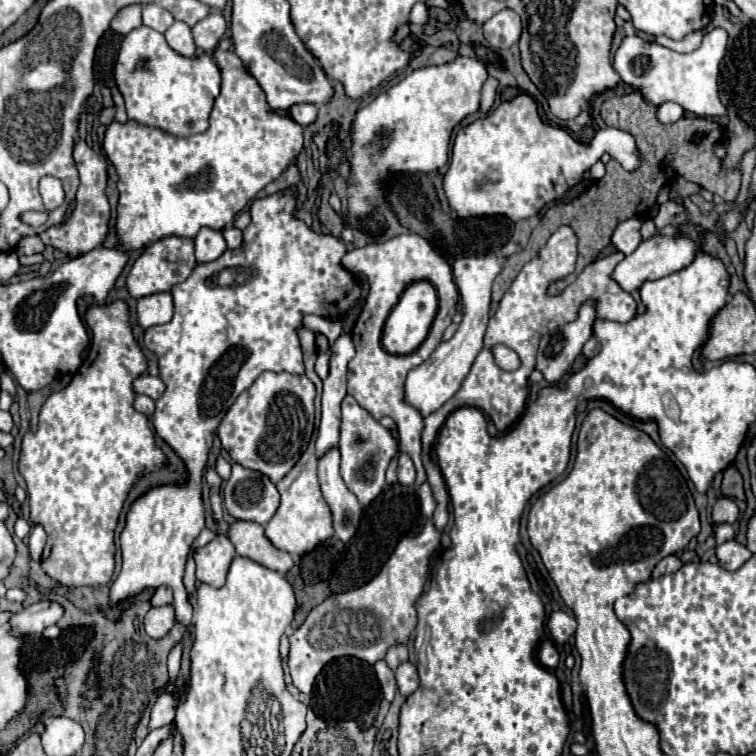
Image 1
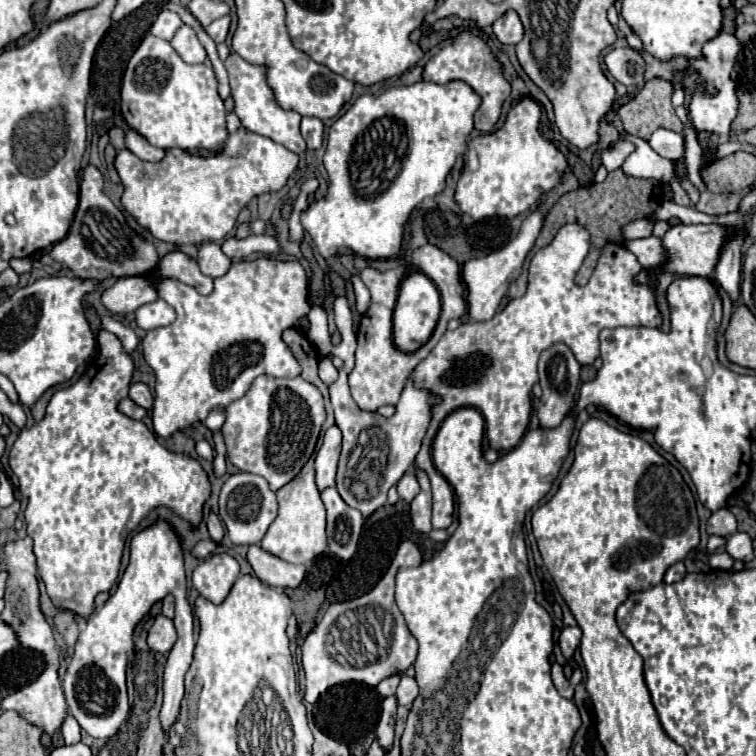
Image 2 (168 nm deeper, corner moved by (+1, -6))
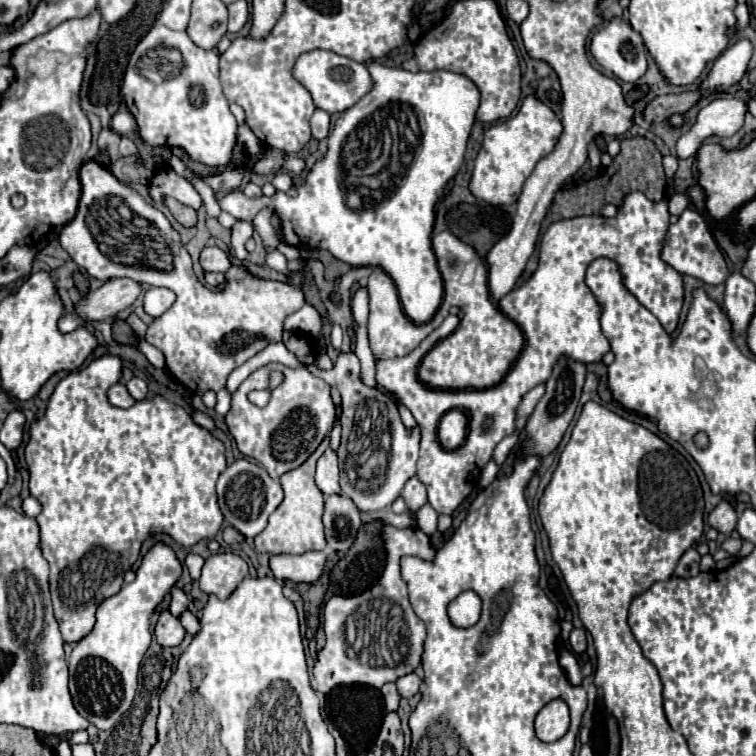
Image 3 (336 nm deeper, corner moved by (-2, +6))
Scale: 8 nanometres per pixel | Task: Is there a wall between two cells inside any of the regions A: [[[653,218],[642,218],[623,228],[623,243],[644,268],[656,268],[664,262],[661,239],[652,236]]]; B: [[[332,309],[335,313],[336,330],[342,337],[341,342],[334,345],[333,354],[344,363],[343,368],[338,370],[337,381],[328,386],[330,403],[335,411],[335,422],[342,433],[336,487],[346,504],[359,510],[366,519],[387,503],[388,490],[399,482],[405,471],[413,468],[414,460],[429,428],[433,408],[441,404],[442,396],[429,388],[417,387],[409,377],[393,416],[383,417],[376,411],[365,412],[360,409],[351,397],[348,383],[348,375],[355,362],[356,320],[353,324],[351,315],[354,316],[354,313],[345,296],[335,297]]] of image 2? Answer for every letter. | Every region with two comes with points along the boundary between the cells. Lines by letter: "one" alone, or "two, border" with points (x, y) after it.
A: two, border (651, 235), (631, 241), (626, 239), (623, 242)
B: one

